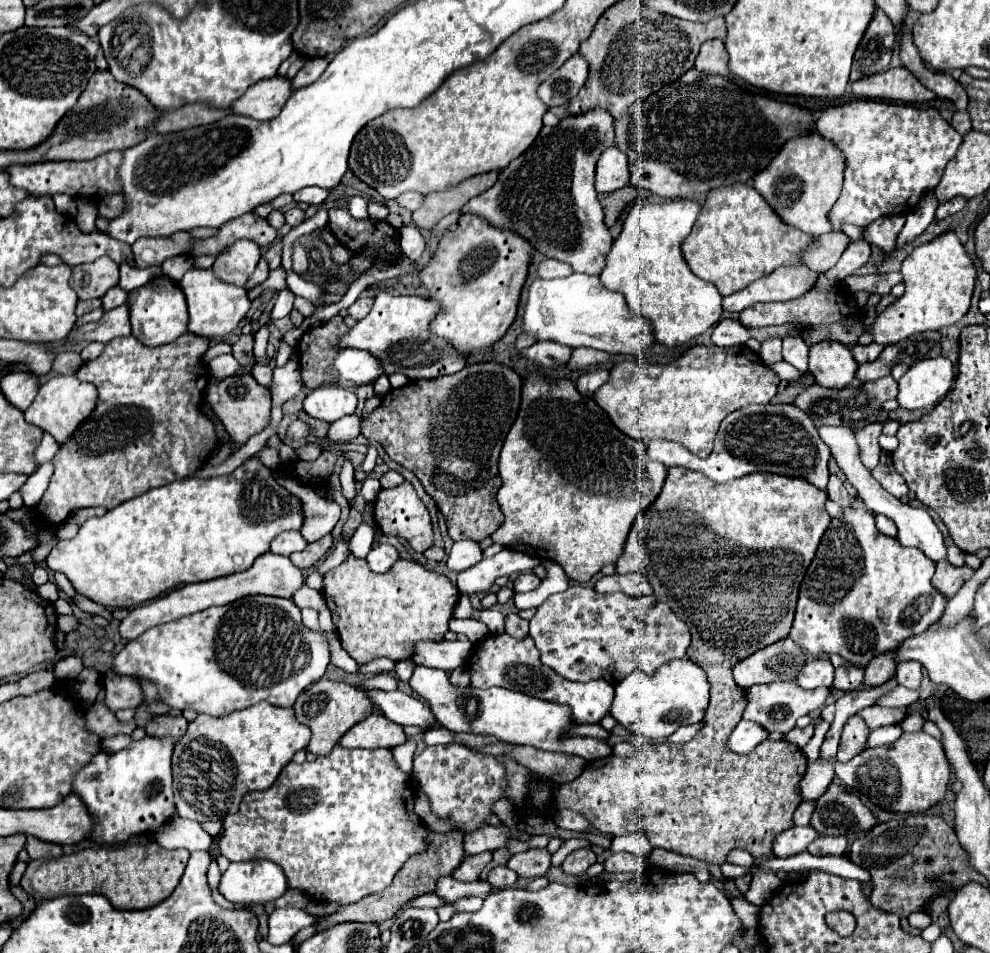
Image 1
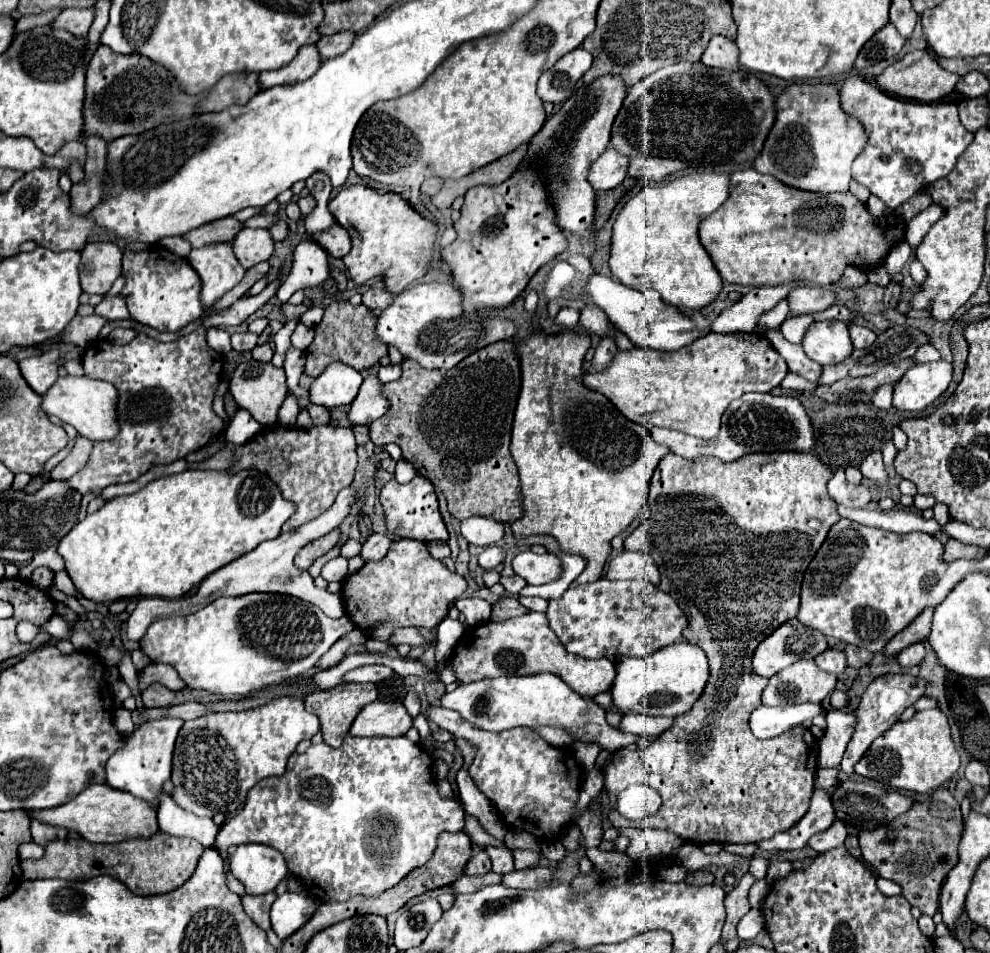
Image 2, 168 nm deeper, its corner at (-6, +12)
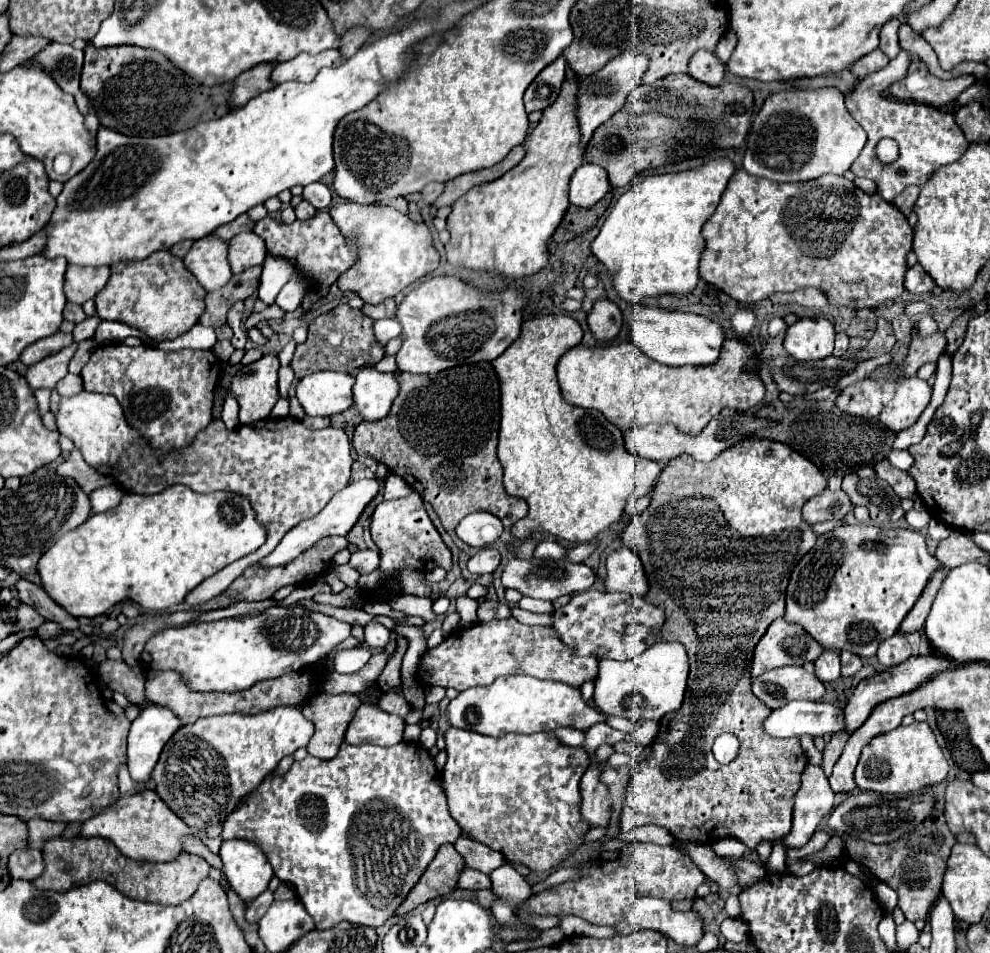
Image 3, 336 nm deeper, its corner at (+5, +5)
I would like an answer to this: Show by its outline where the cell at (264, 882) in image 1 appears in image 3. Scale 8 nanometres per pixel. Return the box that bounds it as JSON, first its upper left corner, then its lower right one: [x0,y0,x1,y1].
[219,839,273,903]

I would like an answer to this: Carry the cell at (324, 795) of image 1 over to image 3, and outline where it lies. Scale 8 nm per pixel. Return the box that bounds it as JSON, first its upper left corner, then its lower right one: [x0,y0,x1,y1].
[221,741,461,929]

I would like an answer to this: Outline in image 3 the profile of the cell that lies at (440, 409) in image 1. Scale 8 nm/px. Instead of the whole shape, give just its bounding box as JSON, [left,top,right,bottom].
[353,361,527,531]

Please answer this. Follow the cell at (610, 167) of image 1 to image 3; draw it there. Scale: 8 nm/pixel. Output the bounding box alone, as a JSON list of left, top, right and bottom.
[569,163,611,209]

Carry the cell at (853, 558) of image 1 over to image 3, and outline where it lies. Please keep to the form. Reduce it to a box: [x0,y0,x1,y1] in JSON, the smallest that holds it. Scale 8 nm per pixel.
[785,523,941,659]

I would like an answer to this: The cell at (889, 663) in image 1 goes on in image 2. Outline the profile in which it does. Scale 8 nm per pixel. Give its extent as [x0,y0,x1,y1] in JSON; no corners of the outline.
[884,608,932,658]

